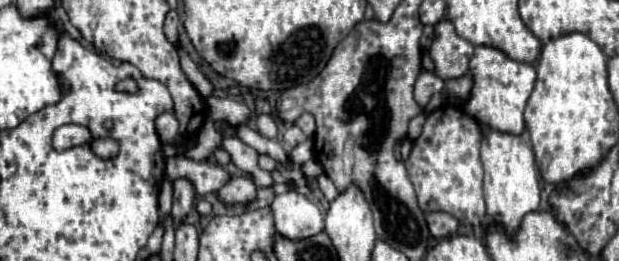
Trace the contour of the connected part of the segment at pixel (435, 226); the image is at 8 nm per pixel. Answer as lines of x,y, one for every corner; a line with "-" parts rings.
428,212
426,222
434,238
446,238
458,230
458,220
446,212

